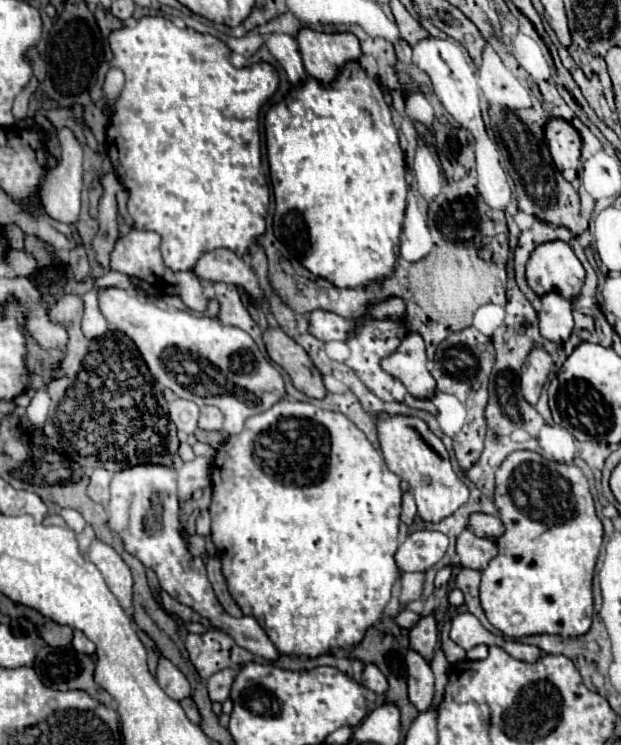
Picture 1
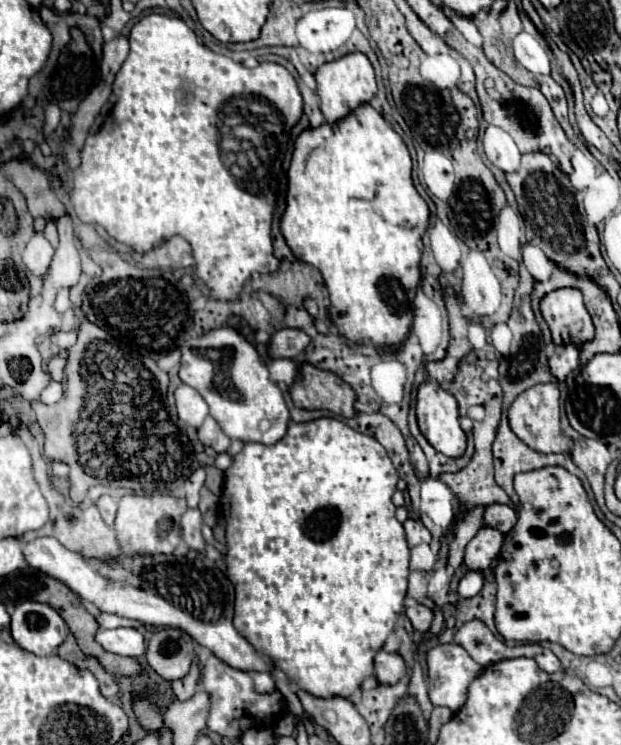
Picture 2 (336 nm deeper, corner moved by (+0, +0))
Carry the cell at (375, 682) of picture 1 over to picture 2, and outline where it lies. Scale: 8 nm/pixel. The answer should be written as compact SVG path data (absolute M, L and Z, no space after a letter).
M380 650L380 652L376 654L376 658L374 658L374 670L376 670L376 678L378 678L380 684L396 684L396 682L398 682L400 678L404 678L404 674L406 674L406 662L404 662L404 658L402 658L398 652L390 654L390 652Z

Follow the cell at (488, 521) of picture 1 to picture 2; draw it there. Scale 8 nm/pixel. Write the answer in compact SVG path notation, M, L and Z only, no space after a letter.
M490 504L490 506L486 506L484 522L486 522L486 526L496 528L502 534L506 534L516 524L516 510L506 504Z

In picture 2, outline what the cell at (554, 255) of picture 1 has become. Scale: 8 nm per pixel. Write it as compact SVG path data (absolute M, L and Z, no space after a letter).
M554 290L542 298L540 310L550 326L554 344L574 344L580 348L594 338L594 324L582 302L580 290Z

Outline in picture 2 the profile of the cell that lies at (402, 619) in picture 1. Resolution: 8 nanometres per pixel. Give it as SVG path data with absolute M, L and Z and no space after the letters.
M424 604L406 606L406 616L410 618L414 630L418 630L418 632L426 632L434 620L434 612Z

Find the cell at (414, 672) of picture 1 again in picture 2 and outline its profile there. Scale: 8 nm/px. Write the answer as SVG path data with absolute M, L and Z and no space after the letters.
M438 644L428 652L428 686L430 700L434 706L448 706L454 714L466 704L466 692L474 678L480 676L484 668L476 664L470 654L458 644Z

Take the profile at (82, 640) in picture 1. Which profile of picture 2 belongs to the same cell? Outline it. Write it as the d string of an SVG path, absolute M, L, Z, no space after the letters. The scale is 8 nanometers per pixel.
M100 628L96 634L96 642L104 650L108 650L112 654L120 654L120 656L138 658L146 652L144 636L136 628L114 628L114 630Z

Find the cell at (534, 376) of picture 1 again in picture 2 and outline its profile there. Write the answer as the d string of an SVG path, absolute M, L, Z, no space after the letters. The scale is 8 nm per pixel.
M538 384L522 392L510 406L508 418L514 434L536 452L568 454L572 450L572 440L560 428L560 390L554 384Z

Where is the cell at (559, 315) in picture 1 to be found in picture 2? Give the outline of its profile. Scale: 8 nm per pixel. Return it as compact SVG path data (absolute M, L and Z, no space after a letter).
M574 344L558 346L554 356L550 358L550 372L558 382L564 382L568 374L572 374L578 366L580 366L580 358L578 358L578 348Z

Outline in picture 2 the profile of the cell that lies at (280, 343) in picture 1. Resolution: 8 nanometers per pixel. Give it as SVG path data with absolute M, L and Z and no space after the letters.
M300 364L300 378L290 386L296 408L304 410L332 410L344 418L354 418L356 392L336 374Z

